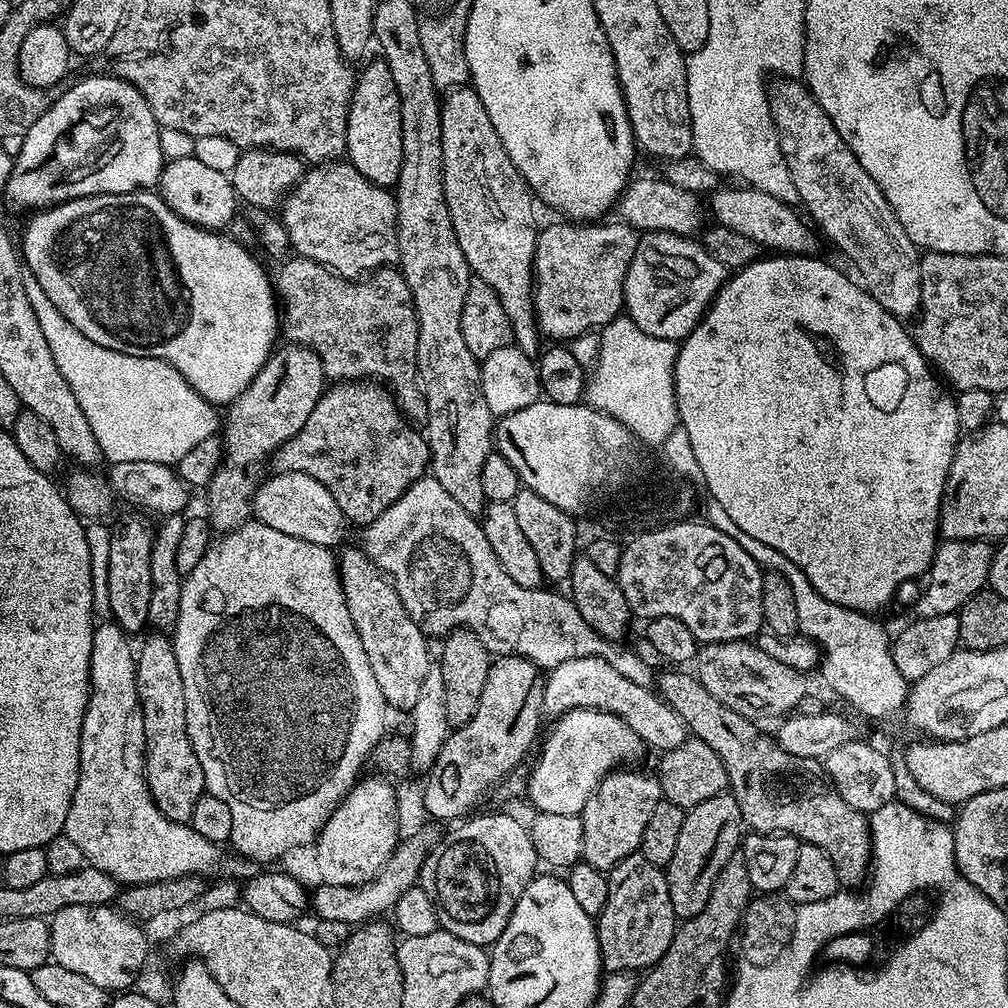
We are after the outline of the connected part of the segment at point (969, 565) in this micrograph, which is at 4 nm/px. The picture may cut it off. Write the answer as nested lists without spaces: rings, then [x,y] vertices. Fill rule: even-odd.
[[[944,540],[939,545],[926,575],[924,589],[916,600],[917,617],[959,613],[964,603],[986,588],[994,548],[987,540]]]

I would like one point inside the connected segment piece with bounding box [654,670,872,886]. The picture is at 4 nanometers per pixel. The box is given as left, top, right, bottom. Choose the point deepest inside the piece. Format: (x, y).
(777, 792)

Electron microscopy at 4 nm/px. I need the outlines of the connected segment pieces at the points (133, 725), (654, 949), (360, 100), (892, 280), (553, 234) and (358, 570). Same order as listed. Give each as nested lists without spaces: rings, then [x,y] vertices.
[[[114,622],[107,623],[97,623],[92,629],[88,705],[80,731],[80,773],[70,802],[70,814],[66,814],[63,835],[74,842],[91,867],[110,874],[120,886],[162,882],[183,876],[208,878],[211,872],[219,870],[224,860],[221,845],[196,833],[189,823],[174,822],[158,810],[144,777],[144,715],[136,699],[134,644],[132,648],[129,633]]]
[[[635,852],[622,858],[622,862],[612,867],[607,873],[607,879],[609,894],[606,897],[606,904],[602,906],[600,915],[594,920],[603,971],[636,974],[641,970],[647,970],[657,964],[662,954],[666,954],[678,927],[678,917],[674,914],[674,906],[670,906],[670,890],[665,869],[654,866],[654,862],[646,862],[641,852]]]
[[[383,58],[375,59],[358,72],[356,84],[352,88],[352,101],[348,107],[346,122],[346,160],[371,184],[391,189],[402,166],[400,99],[398,90],[394,90],[390,66]]]
[[[796,78],[773,79],[768,88],[768,101],[780,149],[786,158],[786,166],[790,170],[790,178],[796,187],[799,203],[801,205],[804,203],[803,211],[809,212],[807,215],[810,217],[811,223],[821,233],[824,231],[828,235],[829,242],[837,248],[835,251],[839,255],[850,258],[850,262],[858,265],[858,270],[862,270],[863,287],[868,289],[868,293],[890,315],[897,318],[915,317],[920,311],[920,299],[922,298],[922,286],[920,285],[922,252],[914,242],[910,242],[910,234],[906,234],[906,230],[902,230],[902,222],[898,222],[898,218],[894,218],[894,210],[890,210],[890,206],[886,202],[882,190],[878,190],[874,178],[870,178],[870,174],[866,174],[866,170],[862,170],[862,162],[858,162],[858,158],[854,158],[854,150],[850,150],[850,146],[846,146],[846,142],[842,142],[842,134],[838,134],[838,130],[834,130],[834,122],[830,122],[826,110],[822,110],[822,106],[818,106],[818,102],[807,84]]]
[[[560,222],[564,224],[548,224],[539,229],[536,234],[536,249],[534,250],[534,291],[532,301],[536,307],[536,324],[541,333],[548,336],[552,342],[571,342],[577,336],[584,335],[589,330],[599,330],[605,324],[621,315],[624,307],[624,283],[626,270],[632,261],[634,247],[634,230],[629,224],[615,222],[596,222],[591,225],[592,237],[583,223]]]
[[[363,547],[339,553],[338,571],[346,606],[358,630],[358,638],[362,638],[362,650],[366,650],[370,670],[374,670],[374,679],[378,682],[378,690],[382,690],[385,705],[389,709],[411,710],[418,699],[422,678],[426,678],[429,641],[414,618],[410,618],[406,606],[402,606],[402,598],[398,598],[392,581],[364,553]]]

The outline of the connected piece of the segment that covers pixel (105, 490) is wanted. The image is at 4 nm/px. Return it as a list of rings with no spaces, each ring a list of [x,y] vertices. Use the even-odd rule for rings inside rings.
[[[122,462],[109,467],[108,484],[92,470],[76,470],[68,476],[66,495],[68,505],[76,511],[81,518],[104,518],[112,508],[112,488],[124,500],[132,504],[141,504],[143,511],[157,512],[157,517],[174,516],[183,513],[188,504],[189,485],[180,478],[180,473],[173,465],[162,462]]]

